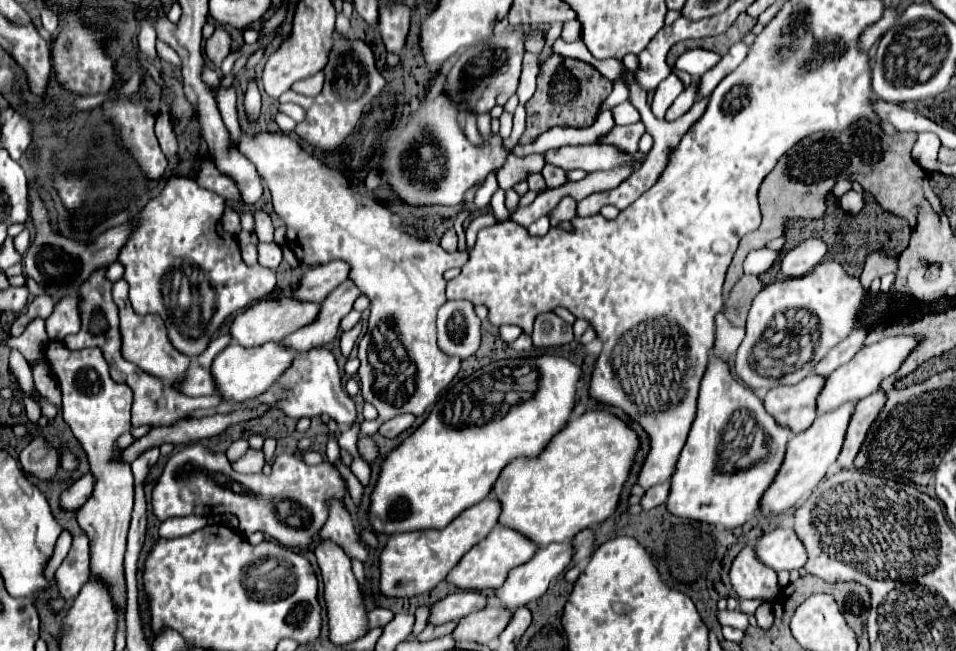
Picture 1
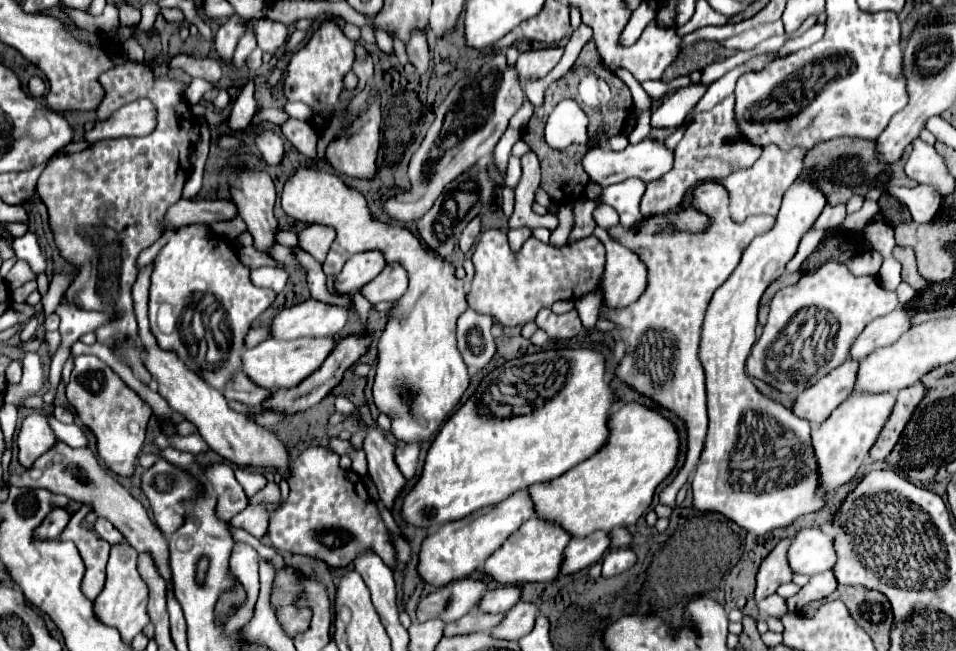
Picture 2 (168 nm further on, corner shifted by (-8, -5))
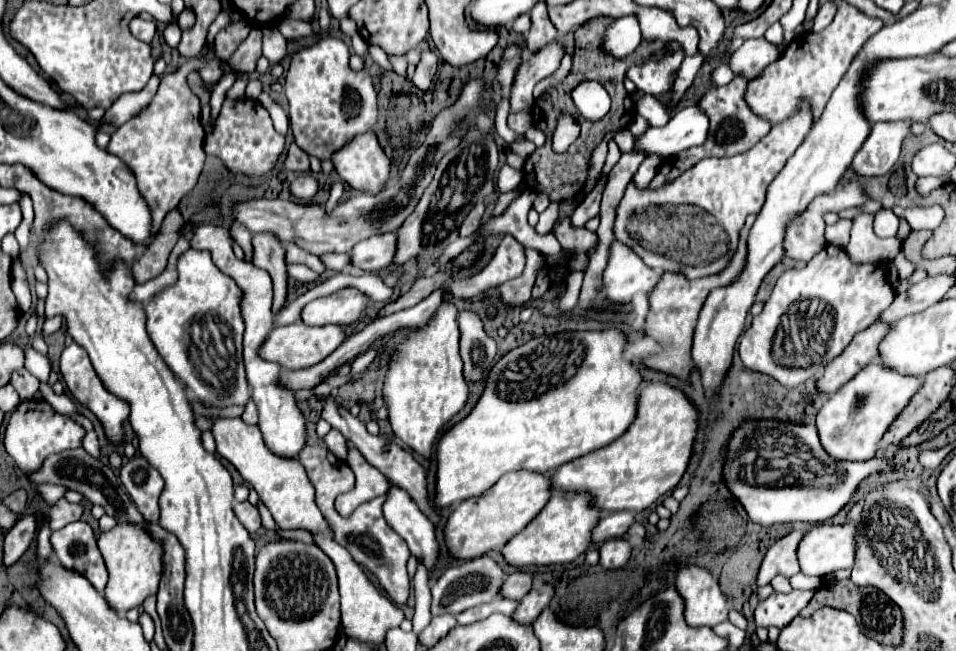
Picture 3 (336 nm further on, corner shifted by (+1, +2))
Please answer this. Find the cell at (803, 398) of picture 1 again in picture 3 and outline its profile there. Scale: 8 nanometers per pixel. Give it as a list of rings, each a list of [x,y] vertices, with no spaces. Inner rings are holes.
[[[877,322],[863,332],[859,332],[851,344],[839,354],[833,362],[827,364],[827,370],[823,378],[817,382],[819,390],[825,394],[833,394],[839,390],[845,382],[849,382],[859,370],[863,370],[869,362],[873,362],[879,356],[879,344],[889,334],[891,324]]]

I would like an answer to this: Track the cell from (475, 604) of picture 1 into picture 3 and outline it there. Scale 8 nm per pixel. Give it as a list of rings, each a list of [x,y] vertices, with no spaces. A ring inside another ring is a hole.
[[[513,572],[511,576],[507,576],[507,582],[503,584],[503,594],[507,598],[515,598],[521,600],[533,586],[533,574],[529,572]]]

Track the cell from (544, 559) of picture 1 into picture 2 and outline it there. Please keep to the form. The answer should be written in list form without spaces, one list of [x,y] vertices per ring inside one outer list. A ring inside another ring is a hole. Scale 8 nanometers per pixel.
[[[604,531],[592,533],[584,539],[570,539],[564,549],[564,559],[558,571],[558,577],[572,575],[584,567],[590,567],[602,559],[608,549],[608,535]]]

